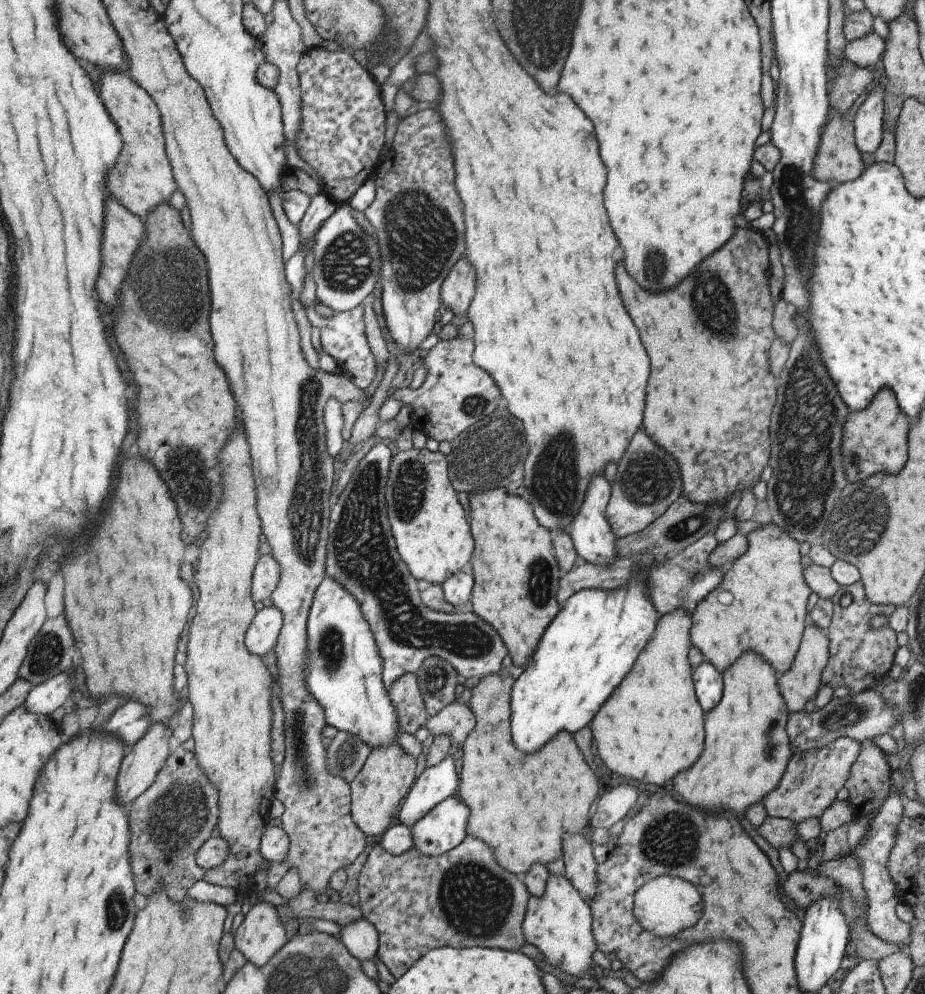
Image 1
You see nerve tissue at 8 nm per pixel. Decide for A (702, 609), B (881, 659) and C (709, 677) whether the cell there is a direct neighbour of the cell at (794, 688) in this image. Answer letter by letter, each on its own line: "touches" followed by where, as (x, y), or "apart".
A: touches (795, 652)
B: touches (827, 656)
C: apart

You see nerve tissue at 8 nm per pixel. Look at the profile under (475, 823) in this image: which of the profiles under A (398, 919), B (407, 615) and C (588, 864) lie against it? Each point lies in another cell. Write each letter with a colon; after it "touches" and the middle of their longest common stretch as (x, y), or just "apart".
A: touches (493, 855)
B: touches (489, 673)
C: touches (561, 839)

